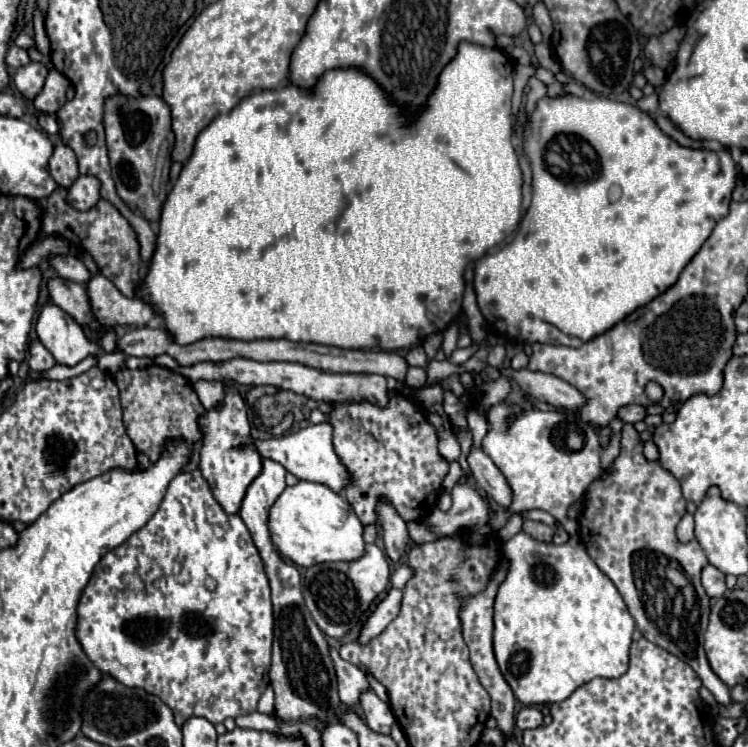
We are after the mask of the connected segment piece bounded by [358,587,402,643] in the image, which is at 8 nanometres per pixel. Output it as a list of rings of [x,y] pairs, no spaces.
[[[390,589],[388,595],[384,597],[382,603],[378,603],[376,611],[370,615],[368,623],[362,629],[362,635],[358,637],[360,643],[368,643],[372,637],[376,637],[378,633],[382,633],[382,629],[394,621],[400,613],[400,601],[402,601],[402,589]]]

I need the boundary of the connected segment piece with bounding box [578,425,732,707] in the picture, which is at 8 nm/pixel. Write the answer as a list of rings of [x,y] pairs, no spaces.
[[[624,425],[622,449],[620,449],[620,457],[614,461],[612,475],[604,481],[596,479],[588,487],[586,497],[588,503],[578,517],[582,543],[586,545],[588,555],[594,559],[600,571],[608,575],[612,583],[618,587],[620,595],[624,597],[624,603],[628,605],[628,611],[636,621],[636,627],[642,631],[642,635],[648,641],[652,641],[654,645],[666,649],[668,653],[688,663],[694,669],[694,673],[700,677],[702,685],[714,695],[716,703],[728,707],[732,703],[730,689],[714,675],[704,653],[704,631],[708,627],[710,597],[702,587],[700,573],[708,565],[708,559],[696,539],[690,543],[680,543],[676,537],[676,525],[686,513],[686,499],[682,495],[680,481],[672,473],[664,471],[658,461],[644,459],[642,441],[636,429],[632,425]]]

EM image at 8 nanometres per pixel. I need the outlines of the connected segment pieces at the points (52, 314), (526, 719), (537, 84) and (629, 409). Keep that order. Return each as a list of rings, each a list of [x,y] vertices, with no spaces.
[[[52,301],[40,307],[36,333],[42,345],[54,355],[56,363],[76,365],[90,354],[100,357],[104,353],[98,343],[90,343],[84,337],[84,331],[76,321]]]
[[[524,707],[516,717],[516,727],[522,731],[524,729],[536,729],[542,725],[542,721],[544,721],[544,717],[536,707]]]
[[[532,77],[532,79],[528,81],[528,85],[530,85],[530,93],[528,93],[526,111],[530,113],[530,111],[536,107],[536,101],[538,101],[538,99],[542,99],[542,97],[546,95],[546,85],[544,85],[540,79],[536,79],[536,77]]]
[[[626,405],[624,409],[620,409],[620,419],[624,423],[644,421],[644,417],[646,417],[646,409],[642,405]]]

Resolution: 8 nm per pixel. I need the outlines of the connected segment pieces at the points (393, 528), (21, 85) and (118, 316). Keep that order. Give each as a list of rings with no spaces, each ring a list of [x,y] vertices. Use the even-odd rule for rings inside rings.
[[[380,503],[378,513],[380,513],[380,527],[382,527],[382,533],[384,533],[386,555],[394,563],[400,563],[406,549],[408,549],[408,543],[410,543],[408,529],[406,529],[404,521],[398,517],[398,513],[392,509],[392,505]]]
[[[28,63],[16,69],[14,85],[26,99],[34,99],[44,87],[46,75],[48,75],[48,67],[44,63]]]
[[[102,273],[92,275],[86,283],[90,309],[98,325],[130,325],[142,327],[154,317],[154,309],[138,297],[126,299]]]

